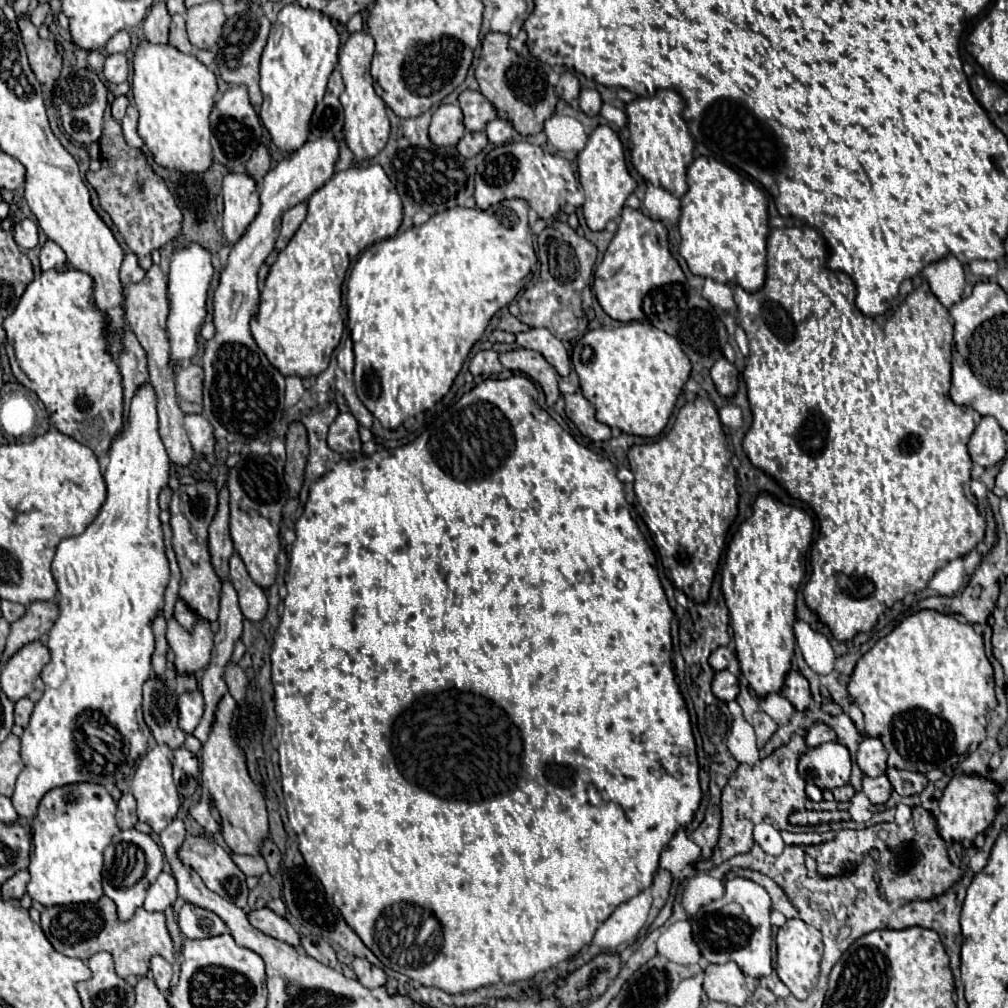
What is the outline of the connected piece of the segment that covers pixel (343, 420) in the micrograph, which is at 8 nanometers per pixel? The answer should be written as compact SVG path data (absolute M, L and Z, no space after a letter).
M339 414L335 422L329 426L329 436L327 444L331 450L343 454L343 452L359 452L361 450L361 440L357 432L359 424L353 418L353 414Z

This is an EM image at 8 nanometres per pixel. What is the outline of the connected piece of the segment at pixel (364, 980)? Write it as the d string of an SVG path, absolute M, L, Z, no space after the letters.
M355 958L353 960L353 970L359 978L359 982L365 986L365 988L379 988L379 986L385 986L387 982L387 976L381 968L373 966L369 960L365 958Z

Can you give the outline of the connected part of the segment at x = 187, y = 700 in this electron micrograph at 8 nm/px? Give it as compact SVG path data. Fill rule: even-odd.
M201 690L195 692L185 692L179 696L177 700L177 708L179 708L179 728L187 734L191 734L195 730L195 726L199 724L203 710L205 710L205 702L203 702L203 694Z

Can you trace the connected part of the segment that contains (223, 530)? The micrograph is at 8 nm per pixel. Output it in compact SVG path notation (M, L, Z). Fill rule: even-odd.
M223 486L219 490L219 508L209 526L209 552L215 572L221 580L229 576L229 558L233 554L233 542L229 536L229 490Z

